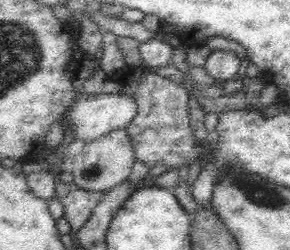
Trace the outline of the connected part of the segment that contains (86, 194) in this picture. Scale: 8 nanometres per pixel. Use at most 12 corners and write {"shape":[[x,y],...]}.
{"shape":[[56,176],[54,191],[70,231],[90,219],[107,191],[86,191]]}

